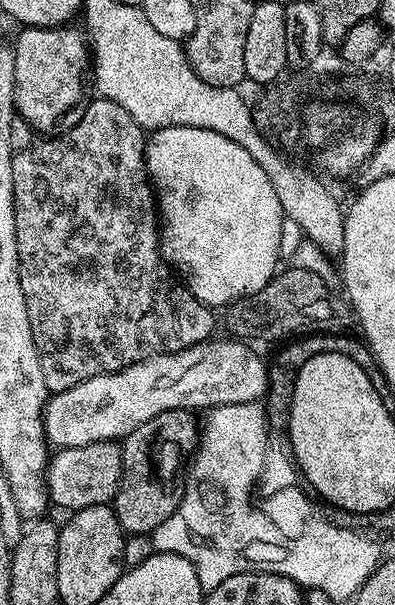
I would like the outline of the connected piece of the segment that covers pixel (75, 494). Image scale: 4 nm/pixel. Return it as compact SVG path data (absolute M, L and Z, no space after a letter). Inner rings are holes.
M103 440L102 442L90 442L90 446L74 446L73 448L61 448L51 453L46 473L48 486L48 499L53 505L60 508L68 508L69 513L77 512L90 506L108 504L115 501L118 482L122 478L122 448L119 443Z

